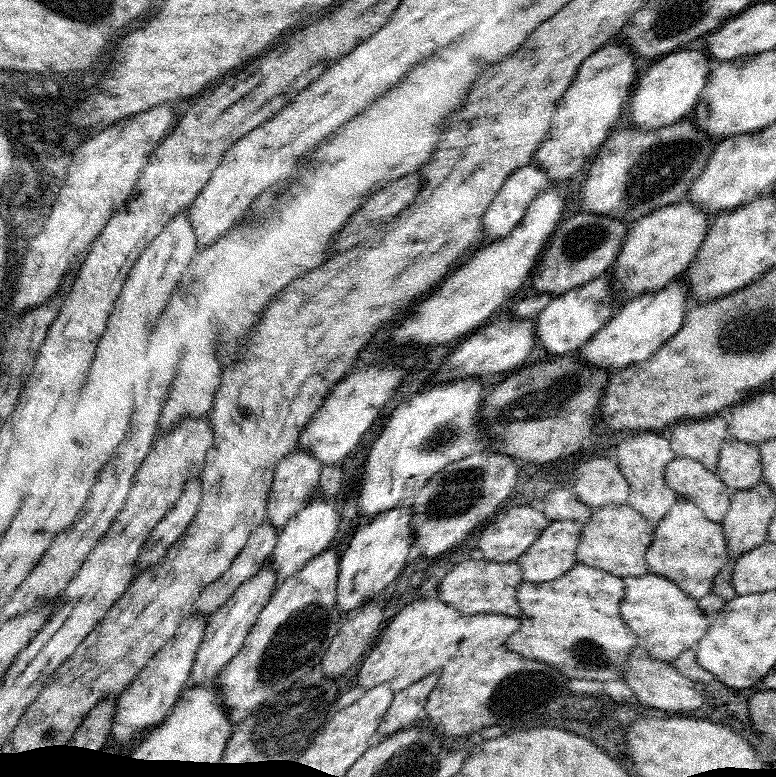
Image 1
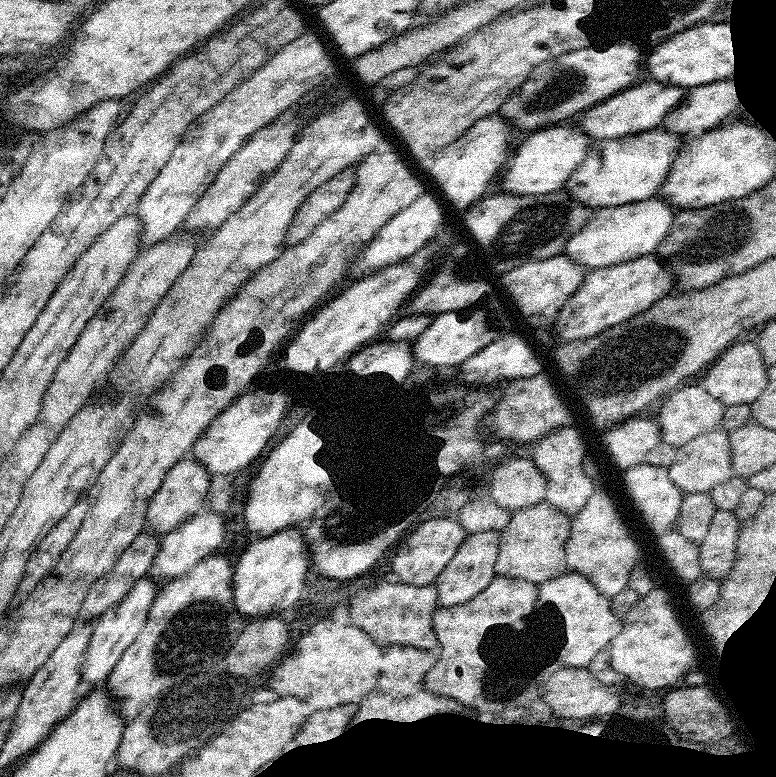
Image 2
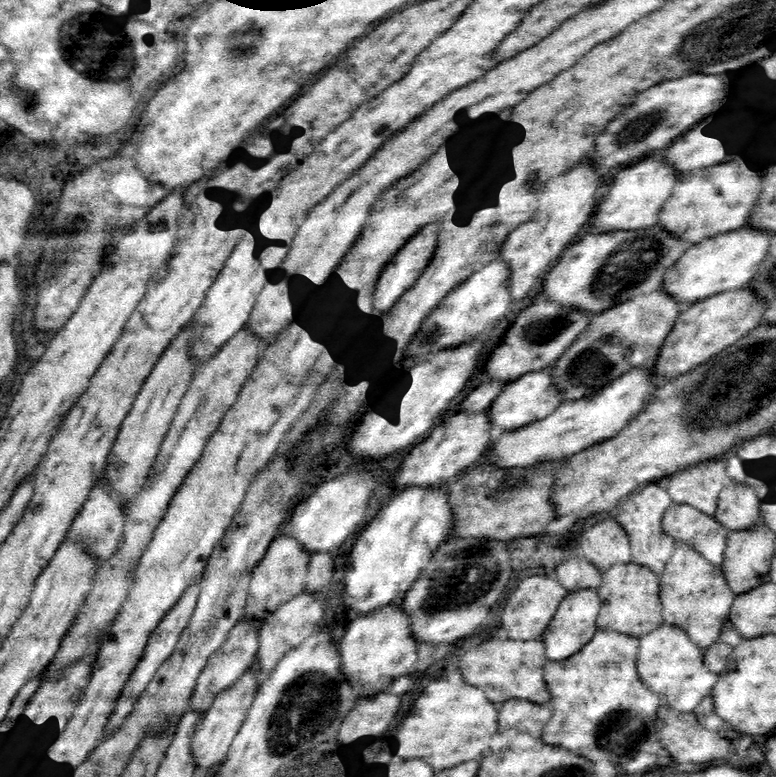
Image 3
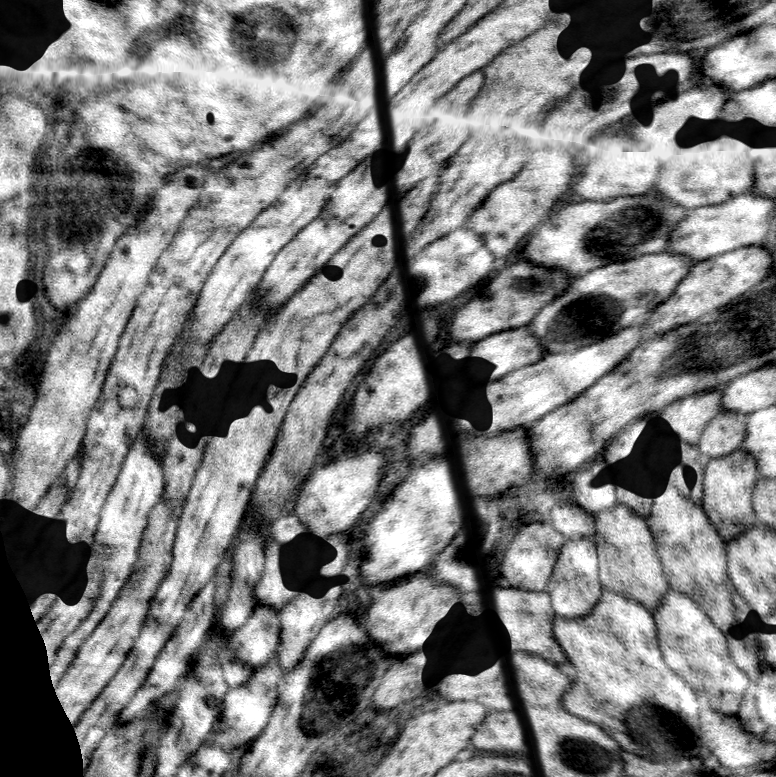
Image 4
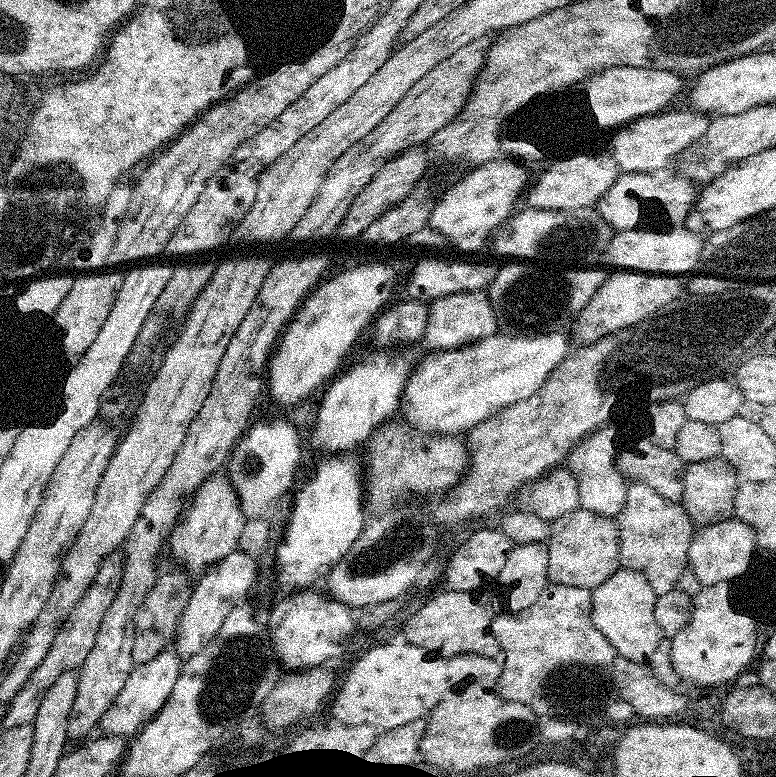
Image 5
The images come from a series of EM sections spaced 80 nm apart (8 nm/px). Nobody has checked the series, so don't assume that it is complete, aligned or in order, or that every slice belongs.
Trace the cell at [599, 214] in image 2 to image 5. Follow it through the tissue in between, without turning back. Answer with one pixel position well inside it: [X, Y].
[636, 257]

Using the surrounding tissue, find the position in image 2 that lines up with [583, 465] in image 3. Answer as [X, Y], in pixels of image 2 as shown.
[497, 406]

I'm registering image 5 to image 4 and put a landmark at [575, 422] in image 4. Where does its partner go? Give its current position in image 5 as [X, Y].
[534, 421]

